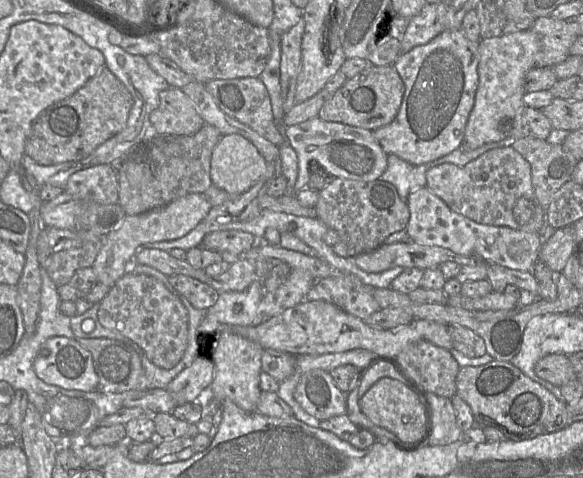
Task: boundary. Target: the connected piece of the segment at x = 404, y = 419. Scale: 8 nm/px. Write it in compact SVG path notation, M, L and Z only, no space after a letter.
M382 378L378 380L359 400L359 407L366 417L391 434L397 448L400 446L413 446L424 440L427 444L428 428L426 416L422 404L414 392L405 383L391 379Z

